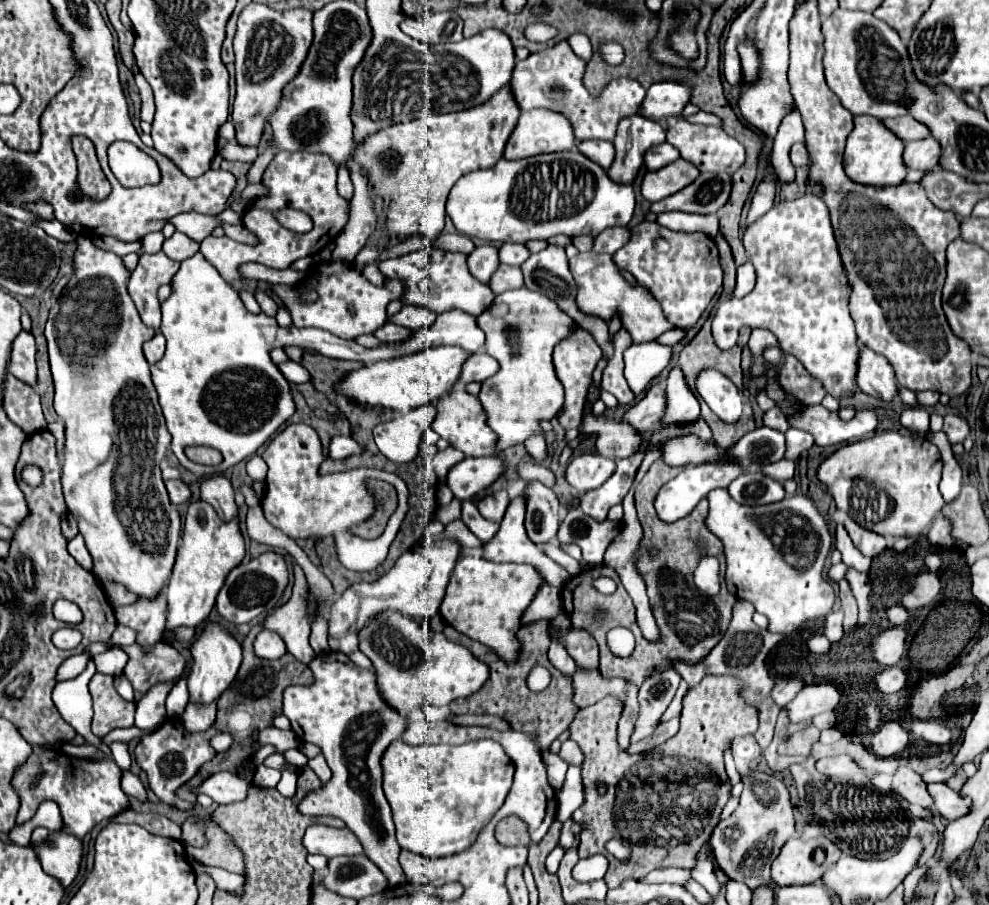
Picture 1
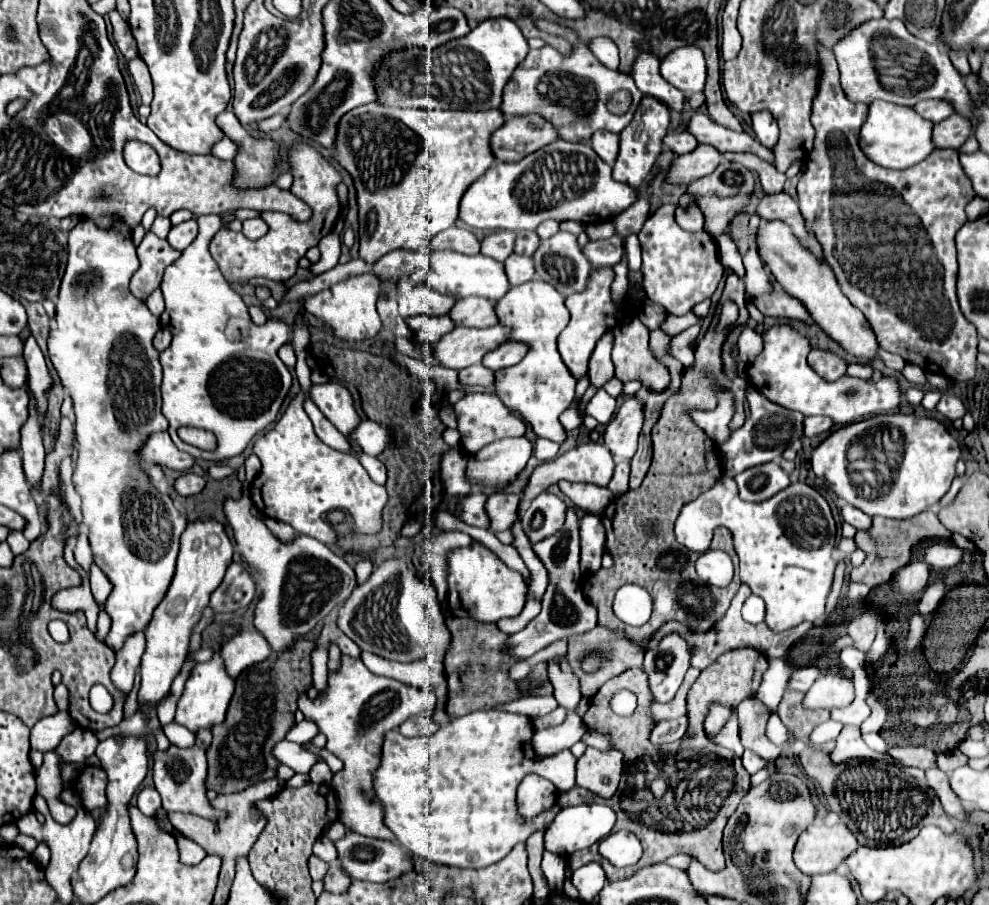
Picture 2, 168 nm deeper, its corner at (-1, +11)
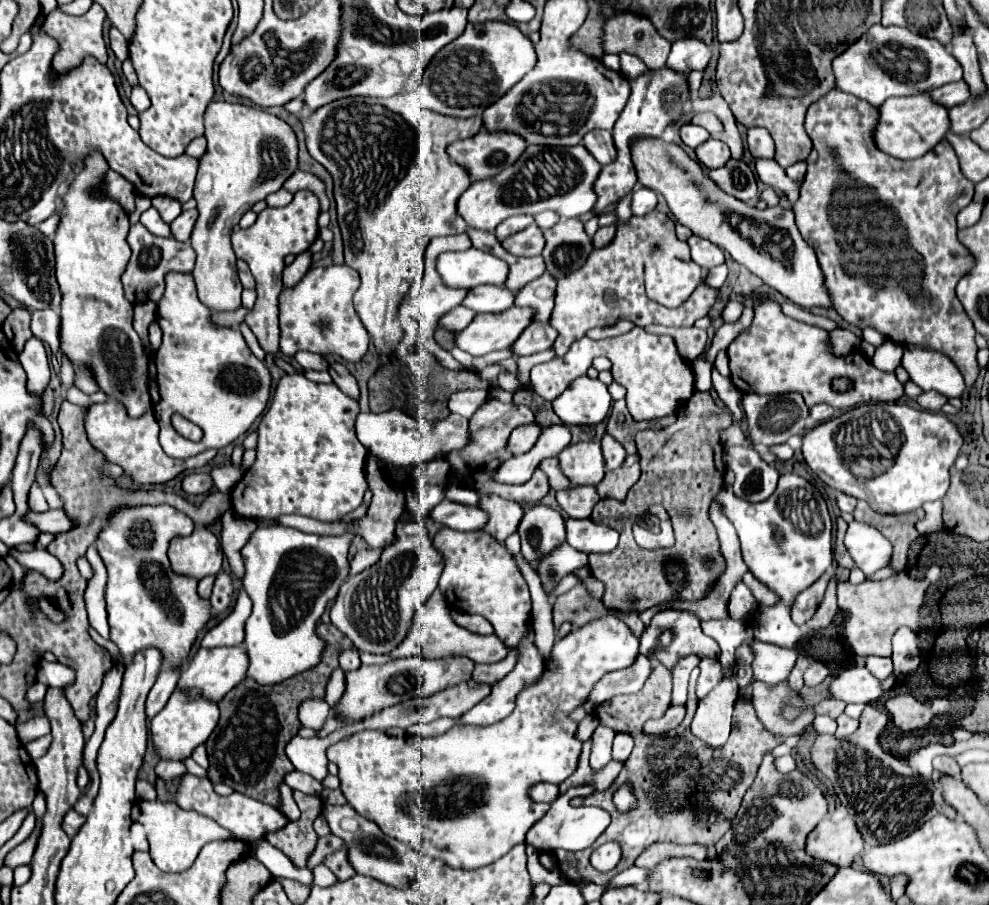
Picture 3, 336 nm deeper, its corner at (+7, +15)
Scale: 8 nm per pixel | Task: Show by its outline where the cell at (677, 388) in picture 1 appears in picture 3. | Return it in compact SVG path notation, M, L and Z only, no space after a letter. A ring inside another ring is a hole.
M734 422L730 428L720 430L720 442L724 446L734 446L734 444L742 444L744 442L744 432L740 428L738 422Z

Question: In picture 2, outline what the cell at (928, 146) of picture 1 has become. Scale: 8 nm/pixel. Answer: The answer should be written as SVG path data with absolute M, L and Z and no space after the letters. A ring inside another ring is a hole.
M956 112L934 126L936 148L960 148L968 136L972 136L972 124L968 124L968 120L964 120L964 116L958 116Z

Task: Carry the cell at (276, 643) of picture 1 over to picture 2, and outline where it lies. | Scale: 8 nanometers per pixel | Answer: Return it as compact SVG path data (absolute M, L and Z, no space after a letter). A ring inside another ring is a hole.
M244 630L234 640L226 642L220 654L228 670L228 676L236 680L236 676L240 676L244 668L250 668L252 664L260 664L262 660L266 660L270 656L270 646L264 640L264 636L260 636L260 632Z

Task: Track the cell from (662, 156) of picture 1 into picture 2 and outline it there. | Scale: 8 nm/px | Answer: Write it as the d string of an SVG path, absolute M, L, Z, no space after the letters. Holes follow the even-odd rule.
M678 132L678 134L668 134L664 138L664 144L676 154L688 154L698 146L698 140L690 132Z

